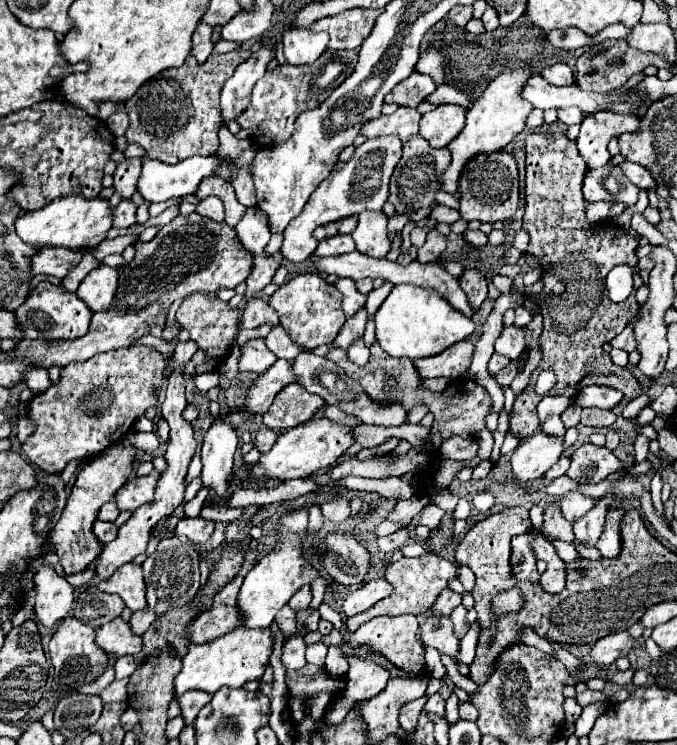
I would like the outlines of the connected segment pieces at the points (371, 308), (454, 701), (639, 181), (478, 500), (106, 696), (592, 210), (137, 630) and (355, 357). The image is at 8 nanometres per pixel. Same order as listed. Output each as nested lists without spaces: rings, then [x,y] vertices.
[[[382,282],[382,284],[378,284],[378,286],[368,294],[368,300],[366,300],[366,310],[368,310],[368,314],[376,314],[376,312],[378,312],[380,304],[386,300],[386,296],[390,294],[392,288],[394,288],[392,282]]]
[[[454,694],[446,700],[446,720],[450,724],[454,724],[454,722],[460,720],[460,716],[458,716],[458,698]]]
[[[624,162],[622,164],[622,170],[626,174],[626,178],[630,178],[632,184],[636,184],[638,188],[644,188],[644,190],[656,190],[656,182],[652,178],[652,174],[642,168],[640,164],[634,164],[634,162]]]
[[[482,491],[475,495],[473,504],[478,511],[487,512],[494,506],[495,498],[491,493]]]
[[[128,678],[122,680],[114,680],[110,686],[106,686],[100,694],[104,704],[112,704],[112,702],[126,702],[126,686],[128,686]]]
[[[590,202],[588,208],[586,208],[586,220],[590,224],[602,222],[602,220],[608,218],[608,210],[610,210],[610,204],[608,202]]]
[[[142,608],[142,610],[134,612],[132,618],[130,618],[132,632],[134,632],[134,634],[144,634],[144,632],[150,628],[150,624],[154,622],[154,618],[156,618],[156,614],[154,614],[154,610],[150,610],[150,608]]]
[[[356,338],[356,340],[352,342],[352,346],[348,348],[348,358],[350,358],[354,364],[364,366],[364,364],[368,362],[368,356],[370,356],[370,352],[368,352],[364,340],[362,340],[362,338]]]

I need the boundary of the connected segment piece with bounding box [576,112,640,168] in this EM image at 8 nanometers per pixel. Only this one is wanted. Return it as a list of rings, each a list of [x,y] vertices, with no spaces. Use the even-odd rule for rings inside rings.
[[[604,112],[592,114],[580,126],[579,136],[576,140],[578,152],[580,152],[588,167],[605,166],[609,162],[606,159],[606,154],[608,154],[606,151],[612,137],[619,137],[624,132],[638,130],[638,124],[640,124],[640,118],[636,118],[636,116],[618,116],[618,114],[604,114]]]

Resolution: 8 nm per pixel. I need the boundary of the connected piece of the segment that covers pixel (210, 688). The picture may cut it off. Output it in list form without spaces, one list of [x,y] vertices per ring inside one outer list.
[[[234,628],[228,634],[214,638],[204,644],[192,644],[184,656],[182,672],[176,676],[176,696],[186,690],[204,690],[214,694],[222,686],[240,688],[246,680],[260,680],[266,666],[270,664],[270,654],[274,650],[274,638],[270,628]]]

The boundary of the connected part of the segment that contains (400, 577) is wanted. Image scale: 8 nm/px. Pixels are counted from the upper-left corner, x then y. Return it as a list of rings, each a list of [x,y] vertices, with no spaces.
[[[424,554],[420,558],[402,558],[398,562],[392,562],[388,568],[386,568],[386,580],[394,586],[392,594],[386,596],[384,600],[376,602],[368,612],[362,612],[358,616],[352,616],[346,620],[346,630],[348,632],[354,632],[358,630],[364,622],[372,620],[374,616],[380,616],[380,614],[388,614],[388,616],[398,616],[398,614],[424,614],[436,600],[436,596],[448,586],[448,580],[456,576],[456,570],[458,566],[454,562],[448,562],[444,558],[440,558],[438,554]]]

